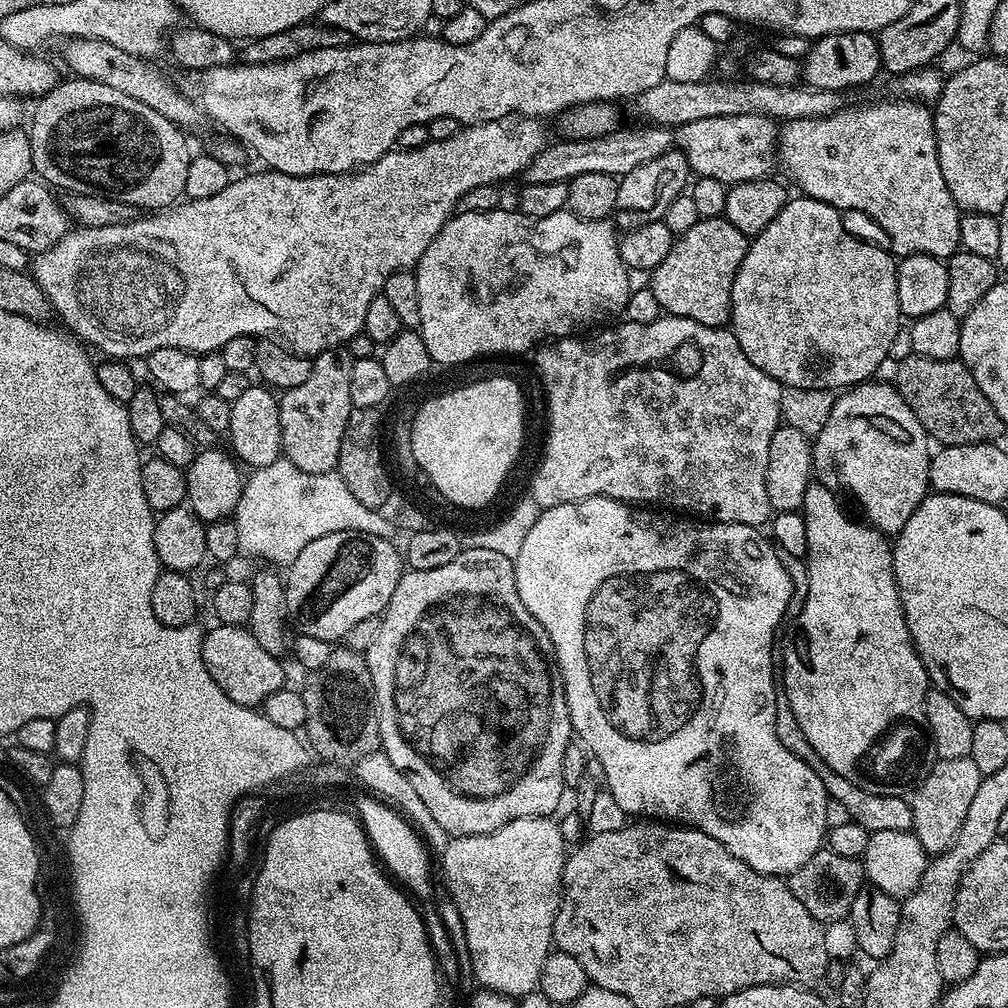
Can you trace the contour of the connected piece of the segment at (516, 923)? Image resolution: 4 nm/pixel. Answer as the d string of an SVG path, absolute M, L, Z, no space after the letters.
M527 816L511 820L502 825L498 830L486 834L474 834L473 836L457 836L449 839L447 846L442 849L444 856L444 880L448 883L447 895L456 903L458 914L462 914L462 926L466 930L466 946L470 946L470 958L472 959L472 975L475 983L481 989L490 992L500 992L504 996L519 998L528 992L537 991L543 963L546 962L548 953L554 948L552 939L552 927L556 911L560 909L560 893L564 878L564 862L566 859L566 843L560 833L555 819L547 816Z

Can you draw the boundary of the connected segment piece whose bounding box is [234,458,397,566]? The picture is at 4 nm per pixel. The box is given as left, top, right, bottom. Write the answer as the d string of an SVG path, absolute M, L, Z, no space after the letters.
M281 458L270 462L270 466L255 469L251 475L252 477L249 475L245 479L244 489L234 513L241 557L258 556L272 564L291 566L298 554L302 554L302 550L310 546L310 542L314 542L314 538L326 538L326 534L354 530L381 536L387 540L392 540L397 535L396 528L390 526L390 522L386 522L386 518L382 518L379 511L367 509L350 494L349 487L336 470L322 474L306 474L306 470L298 470L298 466L294 466L286 458Z

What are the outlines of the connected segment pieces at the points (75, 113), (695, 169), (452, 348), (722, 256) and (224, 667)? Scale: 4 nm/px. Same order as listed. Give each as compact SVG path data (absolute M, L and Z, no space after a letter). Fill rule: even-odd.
M68 78L65 84L64 81L57 83L56 87L51 88L45 96L39 97L35 104L36 109L32 112L32 128L29 127L27 133L32 151L32 167L35 175L43 183L56 190L77 192L78 194L94 194L102 198L126 202L137 210L164 210L177 203L184 196L186 166L190 159L188 144L184 141L185 133L177 125L171 124L166 118L162 118L162 114L158 114L158 110L150 110L150 106L146 106L134 98L126 98L126 94L121 94L120 91L112 89L111 86L102 86L102 82L79 78Z
M738 114L702 118L698 122L681 124L675 131L663 126L644 127L648 128L636 128L630 132L617 130L610 136L592 140L551 143L524 169L523 181L527 184L560 181L568 183L580 174L590 173L610 174L619 178L642 166L642 162L658 158L658 154L669 151L673 145L683 151L689 169L696 176L718 178L718 182L729 186L769 179L773 175L772 167L775 169L778 164L778 124L770 116ZM675 140L676 144L672 144Z
M518 210L504 211L457 211L445 222L442 230L430 242L430 246L426 246L426 254L422 254L422 258L415 266L414 271L418 282L418 310L420 311L418 331L422 342L426 342L426 350L430 354L430 358L437 365L464 364L467 360L476 360L479 356L490 355L491 352L524 352L527 348L535 349L537 345L549 338L571 337L575 333L572 332L575 328L584 328L587 324L602 319L603 316L612 316L615 312L617 315L624 311L630 291L630 285L628 285L630 270L620 257L618 232L611 228L611 223L608 220L583 220L567 210L555 212L546 218L532 220Z
M723 216L701 218L694 226L690 226L690 230L686 230L686 234L675 237L670 246L670 254L666 254L666 258L662 258L662 262L650 273L650 287L661 309L667 315L690 318L711 328L725 327L732 315L734 278L738 274L738 266L742 266L742 258L749 243L749 237L744 236L738 226L730 226L730 222Z
M220 624L204 632L202 658L210 678L234 700L247 708L263 705L264 699L285 687L284 668L277 657L262 650L258 638L247 627Z

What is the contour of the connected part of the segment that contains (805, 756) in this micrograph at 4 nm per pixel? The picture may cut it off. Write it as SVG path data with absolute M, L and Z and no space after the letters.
M784 690L777 691L776 694L774 730L778 734L778 742L782 742L782 746L786 746L786 750L790 750L790 754L802 758L802 762L806 762L806 766L810 766L810 770L814 770L818 774L818 778L822 778L824 788L828 791L828 799L834 802L842 802L842 806L846 806L846 814L849 820L853 820L855 824L865 828L869 834L878 830L907 832L911 829L912 806L905 797L877 794L866 790L862 786L850 782L850 778L842 778L842 774L830 770L830 766L826 766L826 762L822 762L822 758L814 750L814 746L810 746L810 742L806 742L806 734L802 734L802 730L798 726L798 718L794 718L794 710L790 710L788 693Z

